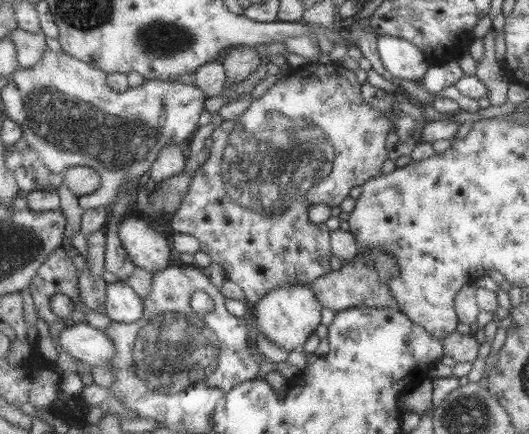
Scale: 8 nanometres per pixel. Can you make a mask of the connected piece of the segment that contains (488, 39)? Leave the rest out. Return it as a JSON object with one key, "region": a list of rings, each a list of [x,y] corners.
{"region":[[[487,33],[482,38],[484,52],[481,60],[476,61],[475,76],[485,85],[485,96],[489,105],[500,105],[505,102],[508,83],[504,79],[496,58],[494,58],[494,33]]]}

